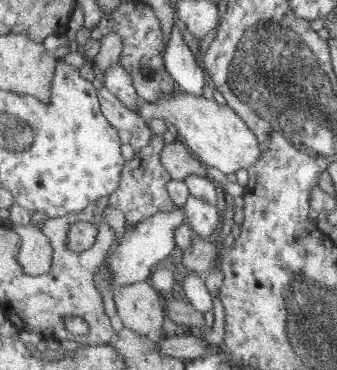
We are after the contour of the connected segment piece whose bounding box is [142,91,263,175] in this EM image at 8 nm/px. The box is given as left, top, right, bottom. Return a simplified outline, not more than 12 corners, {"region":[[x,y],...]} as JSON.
{"region":[[220,96],[147,101],[208,166],[226,175],[262,159],[257,134]]}

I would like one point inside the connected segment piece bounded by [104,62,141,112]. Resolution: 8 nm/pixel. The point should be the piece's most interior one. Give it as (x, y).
(119, 80)

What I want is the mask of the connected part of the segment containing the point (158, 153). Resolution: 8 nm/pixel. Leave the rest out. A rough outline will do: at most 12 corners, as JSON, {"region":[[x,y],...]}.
{"region":[[151,143],[124,166],[110,206],[140,223],[174,210],[174,179],[162,161],[167,146]]}

